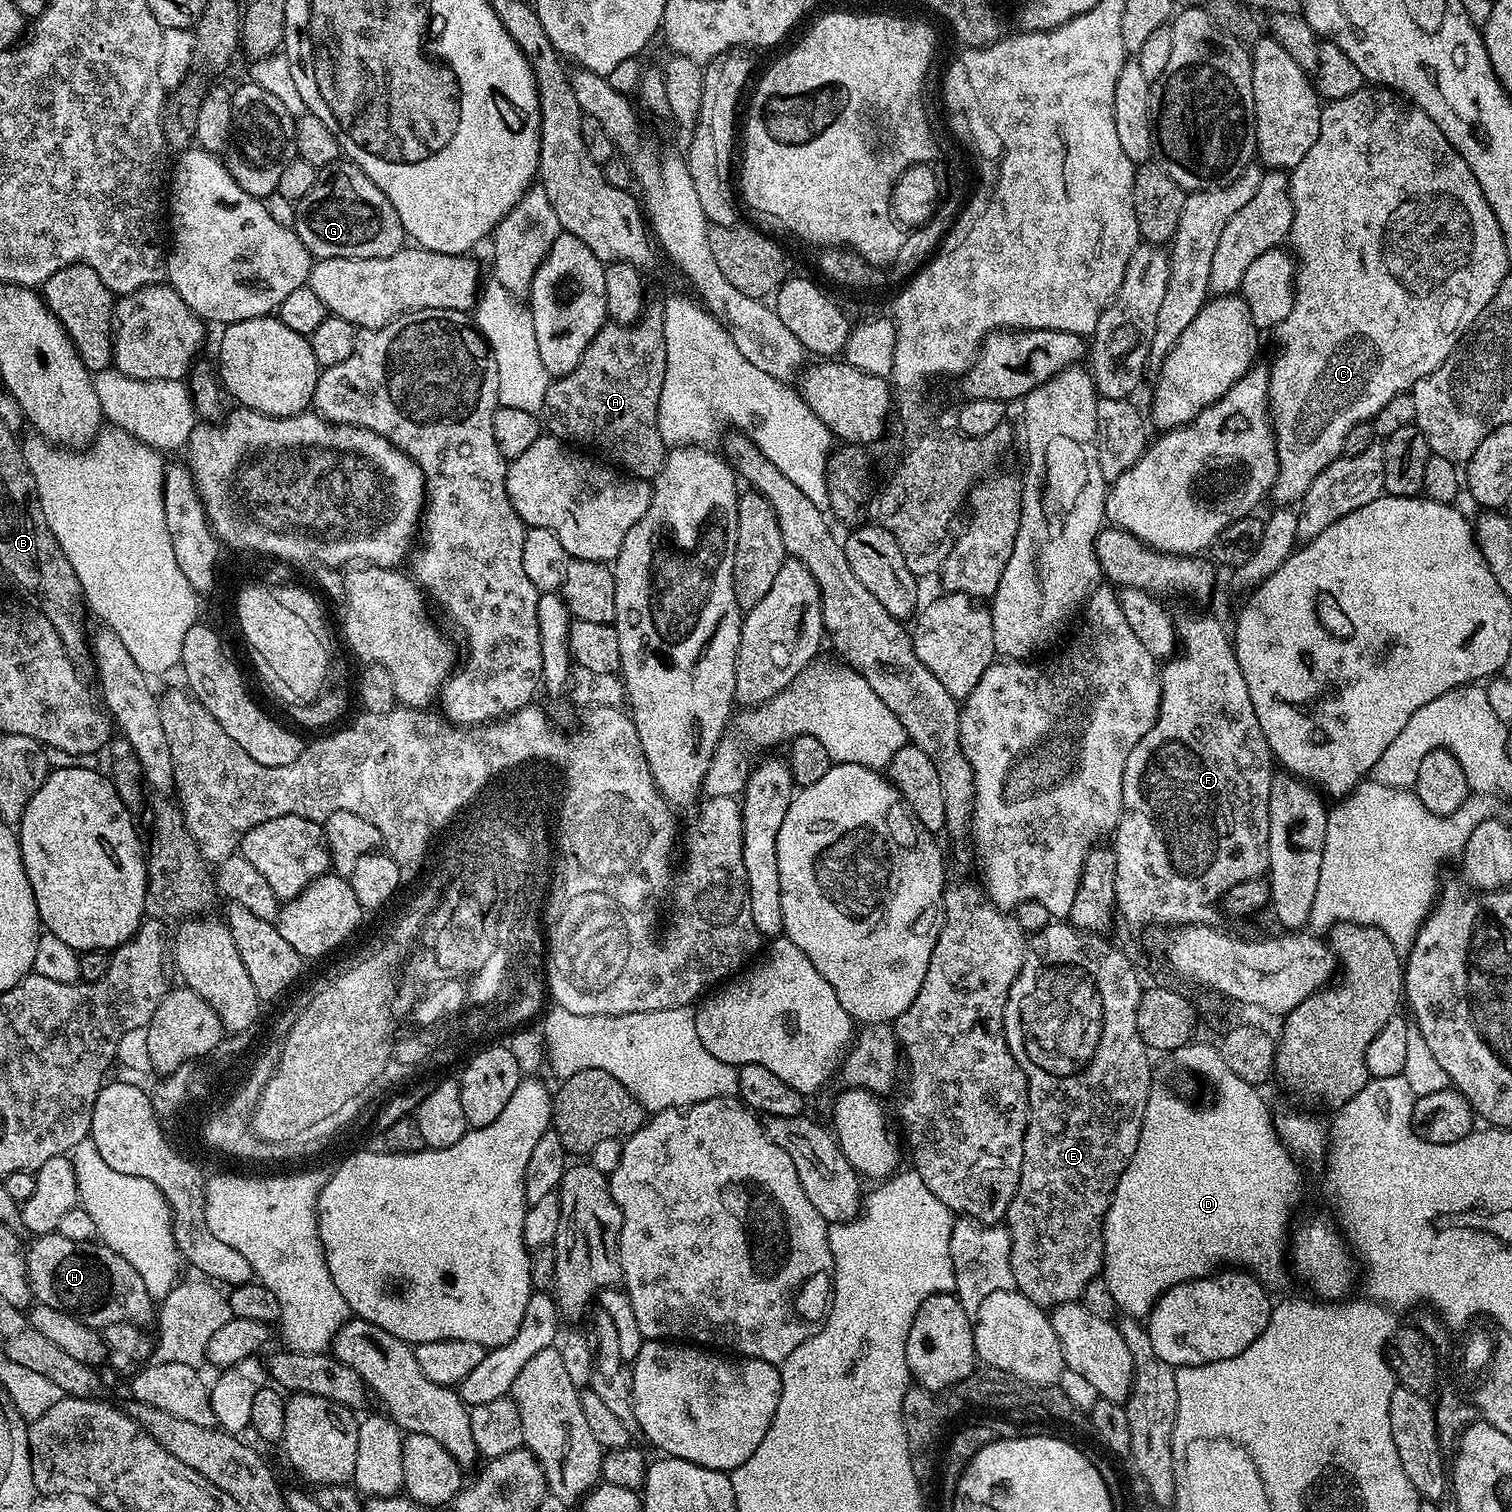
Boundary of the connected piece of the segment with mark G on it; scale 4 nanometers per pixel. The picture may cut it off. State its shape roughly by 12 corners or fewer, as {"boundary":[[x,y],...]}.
{"boundary":[[347,158],[317,171],[294,231],[313,257],[386,258],[398,210]]}

